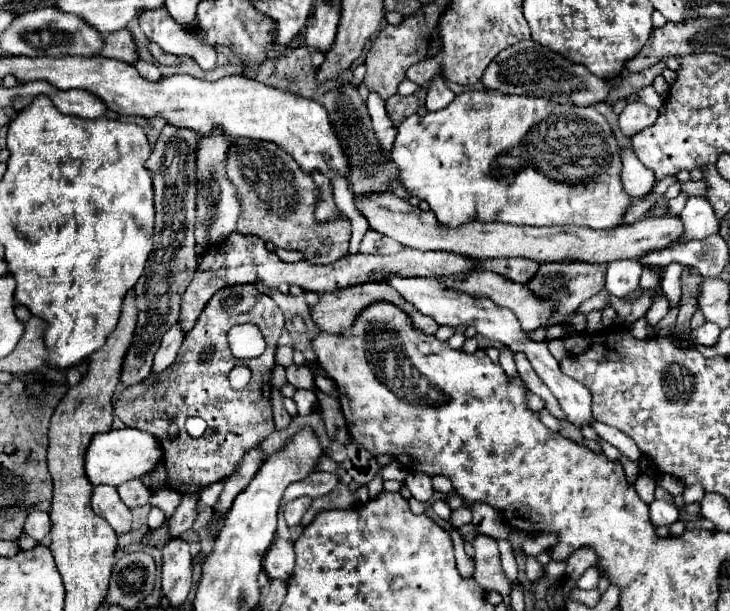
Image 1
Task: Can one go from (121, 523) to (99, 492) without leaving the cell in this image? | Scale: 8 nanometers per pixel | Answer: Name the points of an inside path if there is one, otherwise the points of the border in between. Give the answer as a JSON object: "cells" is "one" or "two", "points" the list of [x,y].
{"cells":"one","points":[[108,507]]}

